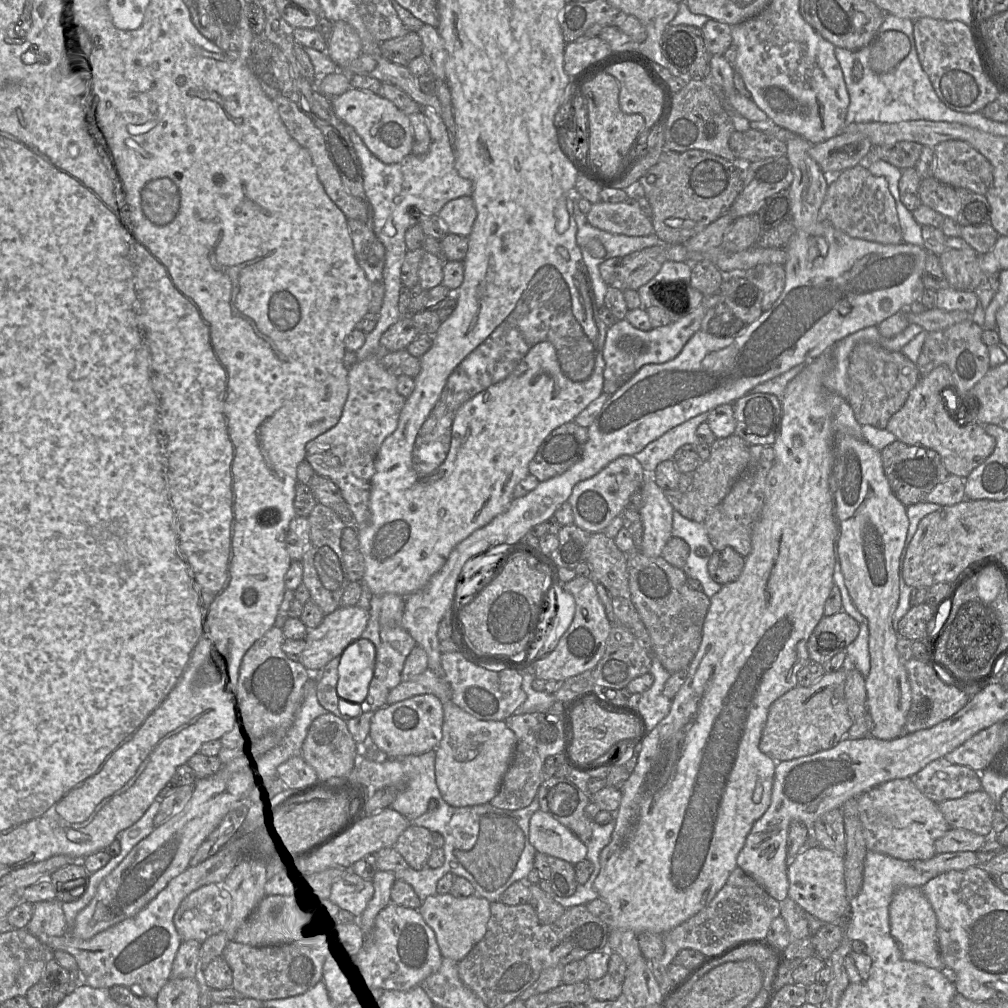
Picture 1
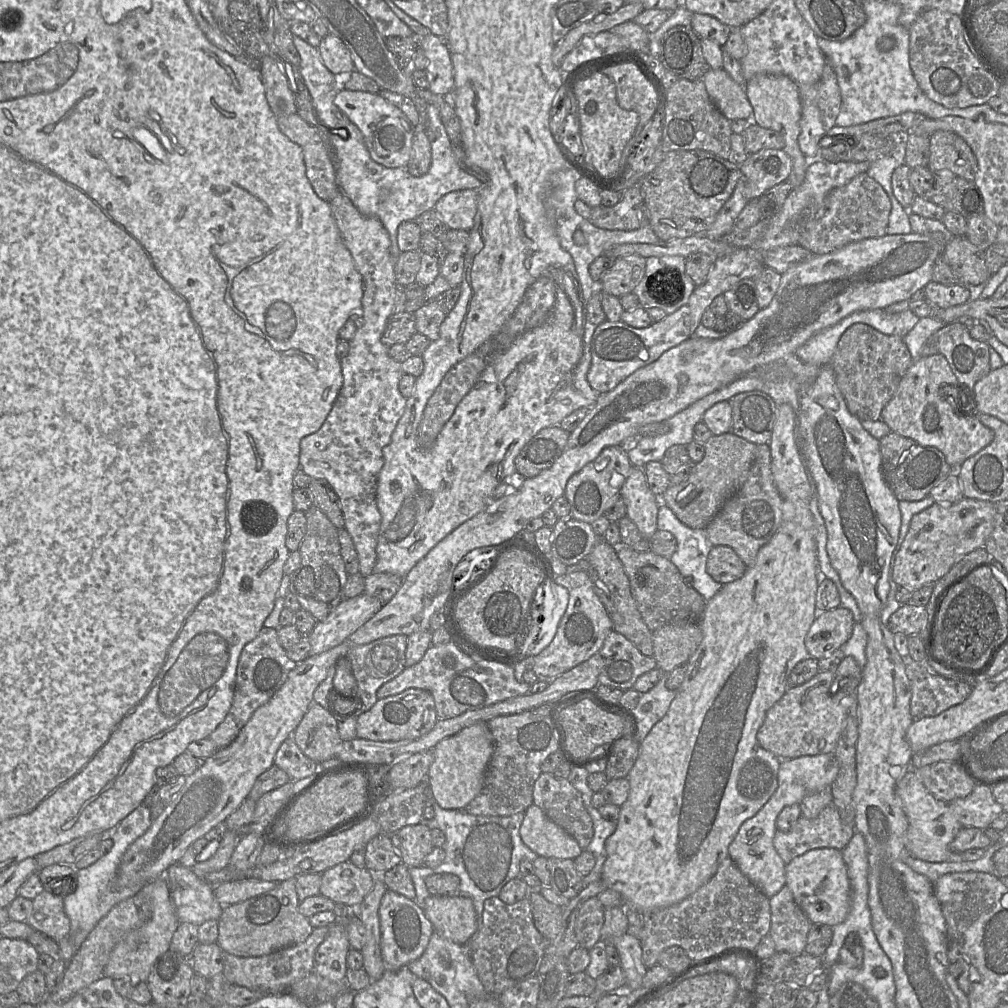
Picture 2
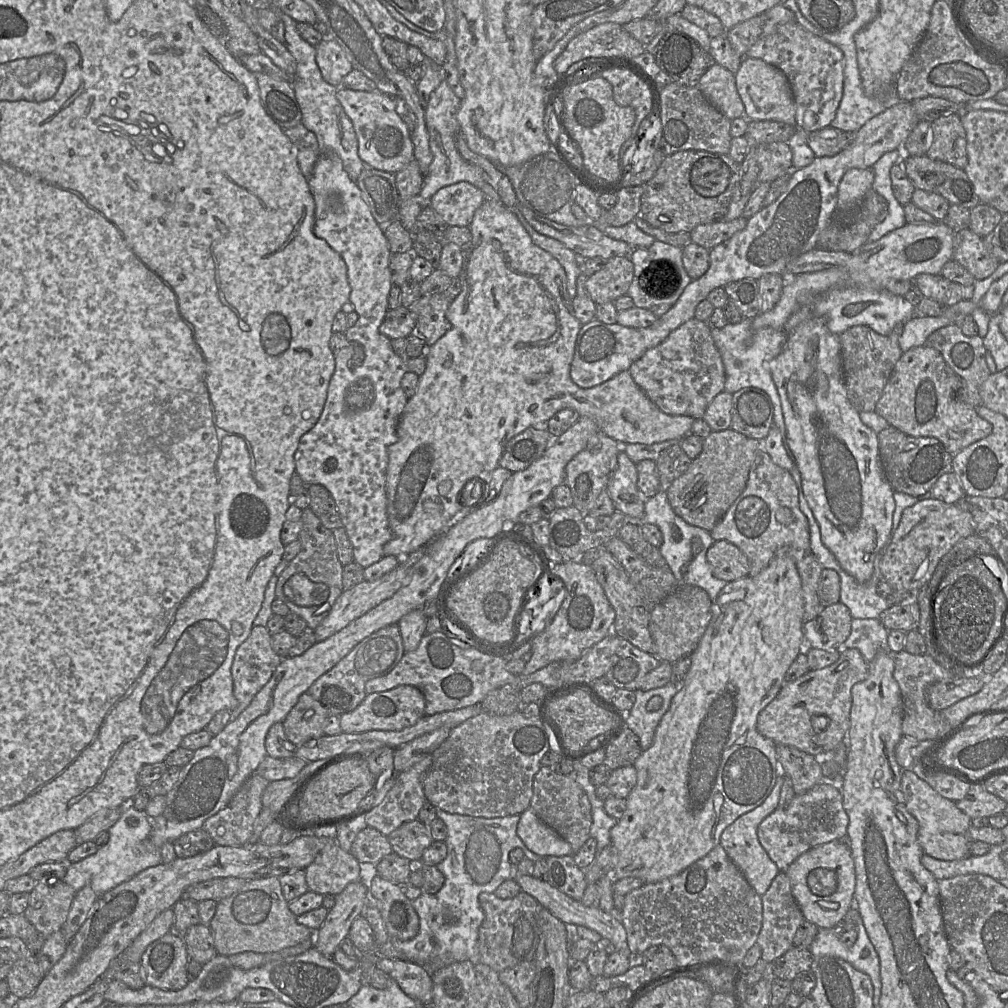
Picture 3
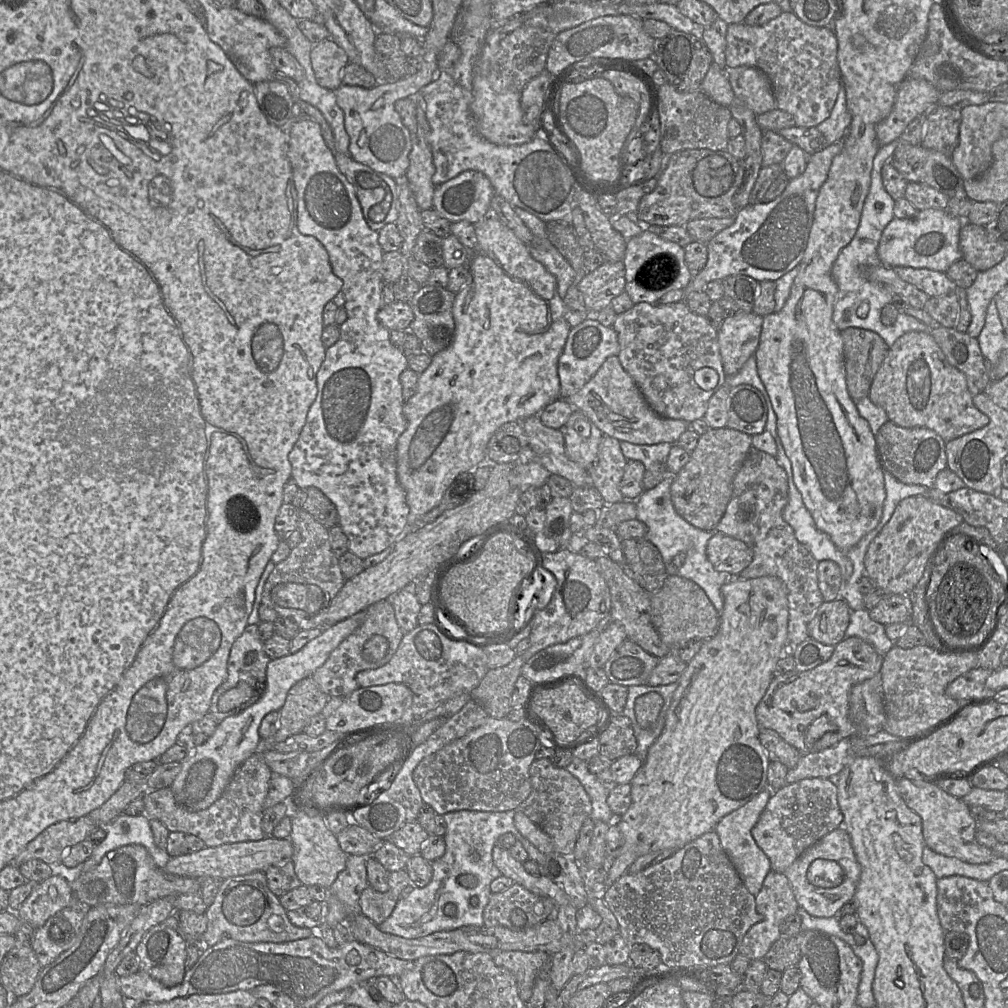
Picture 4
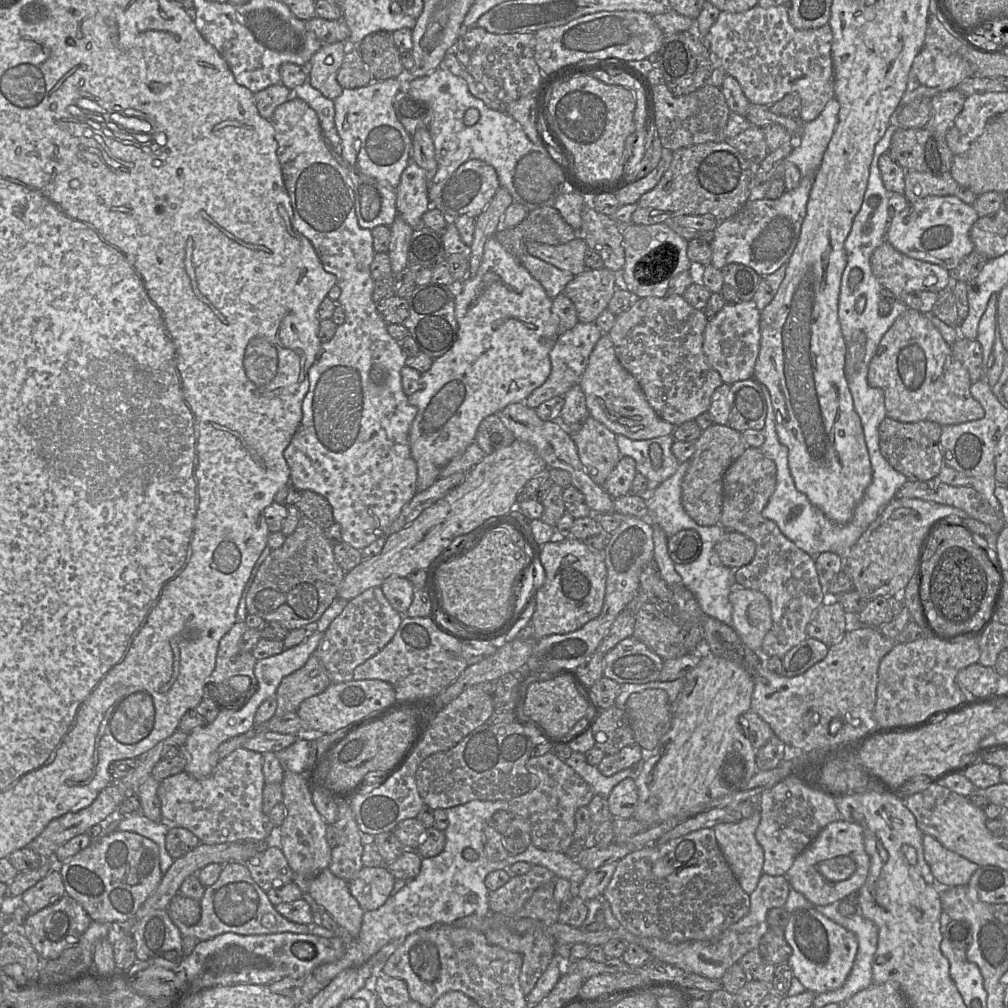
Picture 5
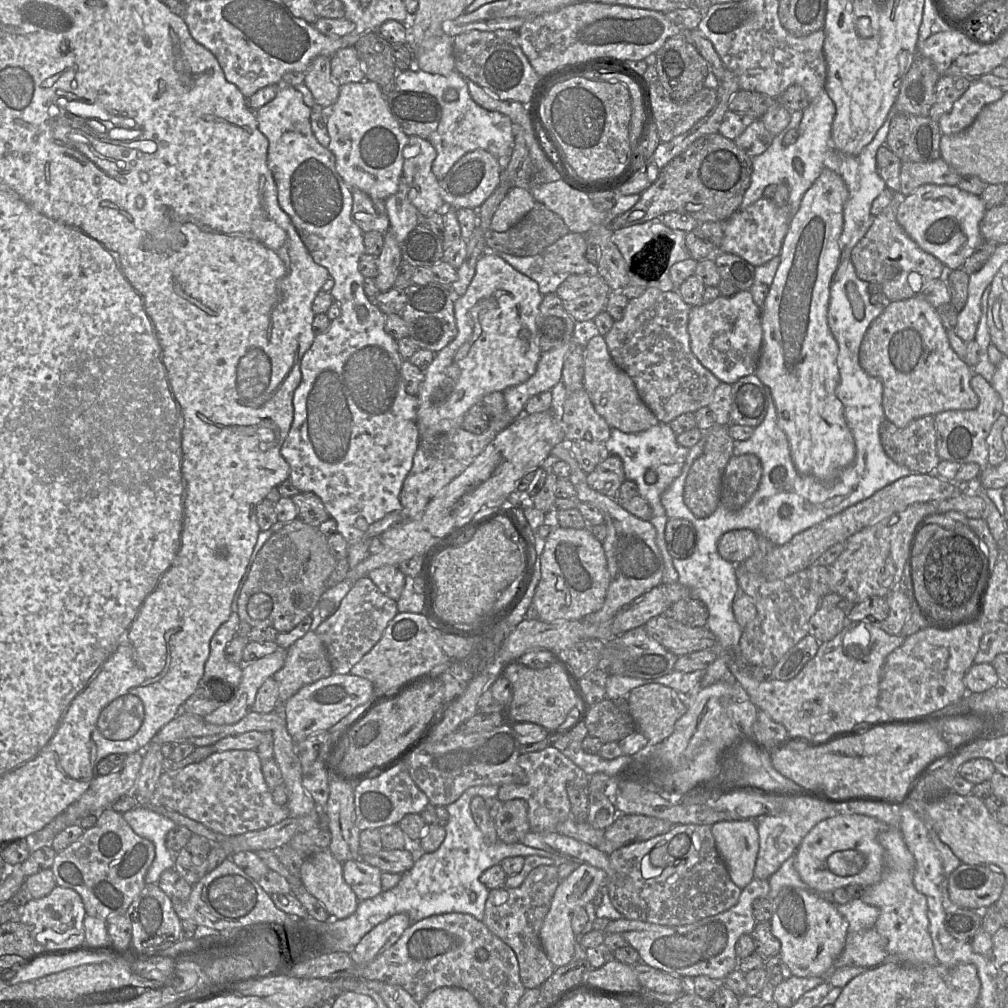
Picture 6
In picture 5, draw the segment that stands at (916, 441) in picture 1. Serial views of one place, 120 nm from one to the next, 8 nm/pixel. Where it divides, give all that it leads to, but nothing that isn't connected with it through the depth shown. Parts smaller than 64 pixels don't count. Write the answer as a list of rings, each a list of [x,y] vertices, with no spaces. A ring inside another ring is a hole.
[[[908,308],[884,334],[868,364],[867,381],[884,392],[886,416],[899,422],[931,421],[940,426],[961,424],[984,417],[980,403],[970,393],[972,384],[966,367],[954,356],[926,314]]]

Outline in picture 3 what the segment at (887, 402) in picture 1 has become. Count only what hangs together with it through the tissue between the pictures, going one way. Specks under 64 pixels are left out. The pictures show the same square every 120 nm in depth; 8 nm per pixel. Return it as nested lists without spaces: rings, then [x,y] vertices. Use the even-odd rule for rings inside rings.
[[[897,324],[887,336],[880,335],[867,326],[853,326],[839,335],[847,398],[858,412],[875,411],[883,389],[903,354],[899,346],[902,331],[903,324]]]

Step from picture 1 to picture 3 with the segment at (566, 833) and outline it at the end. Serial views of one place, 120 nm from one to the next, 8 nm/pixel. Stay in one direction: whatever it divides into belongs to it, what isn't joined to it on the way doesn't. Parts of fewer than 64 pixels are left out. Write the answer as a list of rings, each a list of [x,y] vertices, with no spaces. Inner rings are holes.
[[[530,807],[520,814],[517,834],[529,850],[542,858],[573,855],[570,844],[543,823]]]

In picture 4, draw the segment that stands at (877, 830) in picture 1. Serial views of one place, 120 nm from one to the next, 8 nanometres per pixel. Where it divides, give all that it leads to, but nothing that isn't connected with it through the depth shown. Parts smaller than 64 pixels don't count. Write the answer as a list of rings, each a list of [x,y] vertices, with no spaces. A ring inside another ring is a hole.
[[[904,776],[897,778],[897,788],[906,805],[921,817],[925,845],[930,849],[972,864],[988,863],[996,857],[991,848],[977,842],[978,820],[962,799],[948,794],[933,782],[914,782]]]

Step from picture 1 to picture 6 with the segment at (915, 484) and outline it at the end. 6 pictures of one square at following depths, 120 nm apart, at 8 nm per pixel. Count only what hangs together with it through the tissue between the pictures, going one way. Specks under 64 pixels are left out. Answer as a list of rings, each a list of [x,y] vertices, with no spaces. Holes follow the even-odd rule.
[[[926,415],[917,418],[902,428],[885,420],[880,428],[880,440],[888,457],[897,464],[909,468],[913,473],[935,473],[941,461],[937,453],[934,416]]]

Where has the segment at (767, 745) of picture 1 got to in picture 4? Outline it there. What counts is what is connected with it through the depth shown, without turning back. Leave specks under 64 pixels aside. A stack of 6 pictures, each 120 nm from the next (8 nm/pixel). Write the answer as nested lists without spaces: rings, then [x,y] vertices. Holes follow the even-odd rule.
[[[858,637],[844,638],[834,646],[830,659],[804,672],[775,674],[766,693],[755,709],[758,725],[774,730],[801,755],[822,751],[841,739],[855,735],[856,727],[849,716],[849,690],[855,684],[872,678],[880,672],[883,656],[872,645]],[[826,715],[836,725],[836,731],[827,731],[815,742],[806,739],[807,728],[820,716]]]

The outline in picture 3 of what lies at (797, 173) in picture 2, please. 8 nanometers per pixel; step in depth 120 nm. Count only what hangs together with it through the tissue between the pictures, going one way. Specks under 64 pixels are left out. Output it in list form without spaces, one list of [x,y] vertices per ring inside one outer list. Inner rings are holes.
[[[744,57],[734,77],[745,107],[744,117],[749,121],[772,120],[795,125],[795,101],[788,79],[781,70],[763,60]]]

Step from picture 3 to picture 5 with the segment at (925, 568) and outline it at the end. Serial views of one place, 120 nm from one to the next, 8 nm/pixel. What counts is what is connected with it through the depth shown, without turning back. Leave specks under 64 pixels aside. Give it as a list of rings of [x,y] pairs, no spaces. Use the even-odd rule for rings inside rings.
[[[894,498],[861,535],[846,560],[842,561],[842,571],[846,572],[851,578],[854,586],[853,590],[868,600],[878,596],[900,596],[911,577],[915,573],[918,575],[921,551],[932,527],[950,515],[970,518],[963,510],[953,506],[917,498]]]

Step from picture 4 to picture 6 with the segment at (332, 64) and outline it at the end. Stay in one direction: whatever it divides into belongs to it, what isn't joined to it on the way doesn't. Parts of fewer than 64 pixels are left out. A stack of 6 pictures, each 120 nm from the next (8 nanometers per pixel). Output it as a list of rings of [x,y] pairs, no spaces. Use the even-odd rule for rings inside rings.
[[[319,55],[310,63],[305,72],[304,84],[309,88],[317,104],[329,110],[336,102],[340,85],[331,75],[331,56]]]

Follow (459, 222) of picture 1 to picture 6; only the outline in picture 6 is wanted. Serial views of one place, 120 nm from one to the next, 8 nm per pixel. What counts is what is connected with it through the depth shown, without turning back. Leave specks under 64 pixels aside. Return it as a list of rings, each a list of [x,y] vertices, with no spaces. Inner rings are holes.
[[[476,149],[462,156],[439,181],[439,191],[445,204],[456,209],[478,209],[500,184],[502,161],[490,152]]]

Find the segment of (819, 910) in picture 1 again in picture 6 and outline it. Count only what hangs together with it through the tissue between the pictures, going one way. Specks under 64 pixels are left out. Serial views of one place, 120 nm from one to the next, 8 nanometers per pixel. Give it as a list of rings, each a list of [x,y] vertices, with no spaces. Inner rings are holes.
[[[838,813],[822,820],[803,838],[795,852],[795,869],[816,893],[832,893],[853,884],[874,885],[883,874],[883,848],[877,837],[884,829],[886,826],[881,821],[860,814]]]

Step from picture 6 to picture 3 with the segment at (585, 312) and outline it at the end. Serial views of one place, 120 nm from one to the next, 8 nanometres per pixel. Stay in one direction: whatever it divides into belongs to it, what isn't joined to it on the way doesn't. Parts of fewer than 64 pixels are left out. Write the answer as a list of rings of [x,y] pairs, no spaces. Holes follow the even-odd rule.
[[[615,256],[606,265],[589,276],[586,289],[591,299],[598,305],[614,302],[627,294],[634,278],[634,264],[629,256]]]

